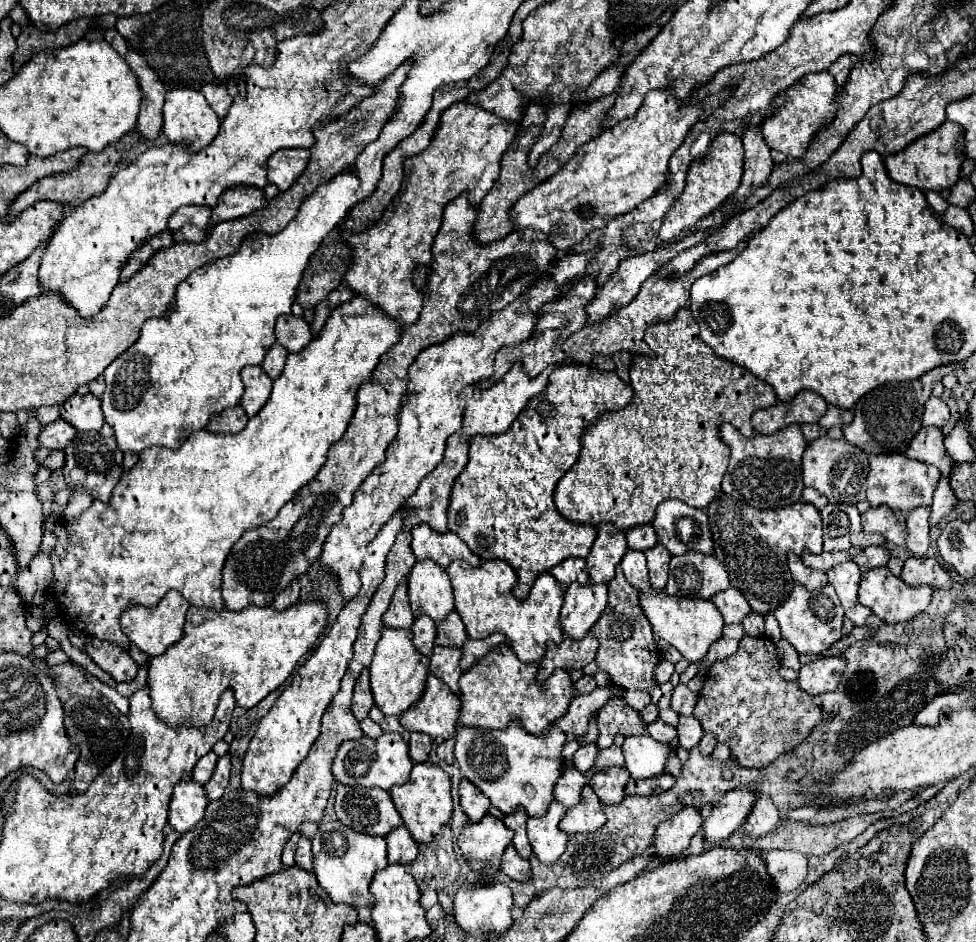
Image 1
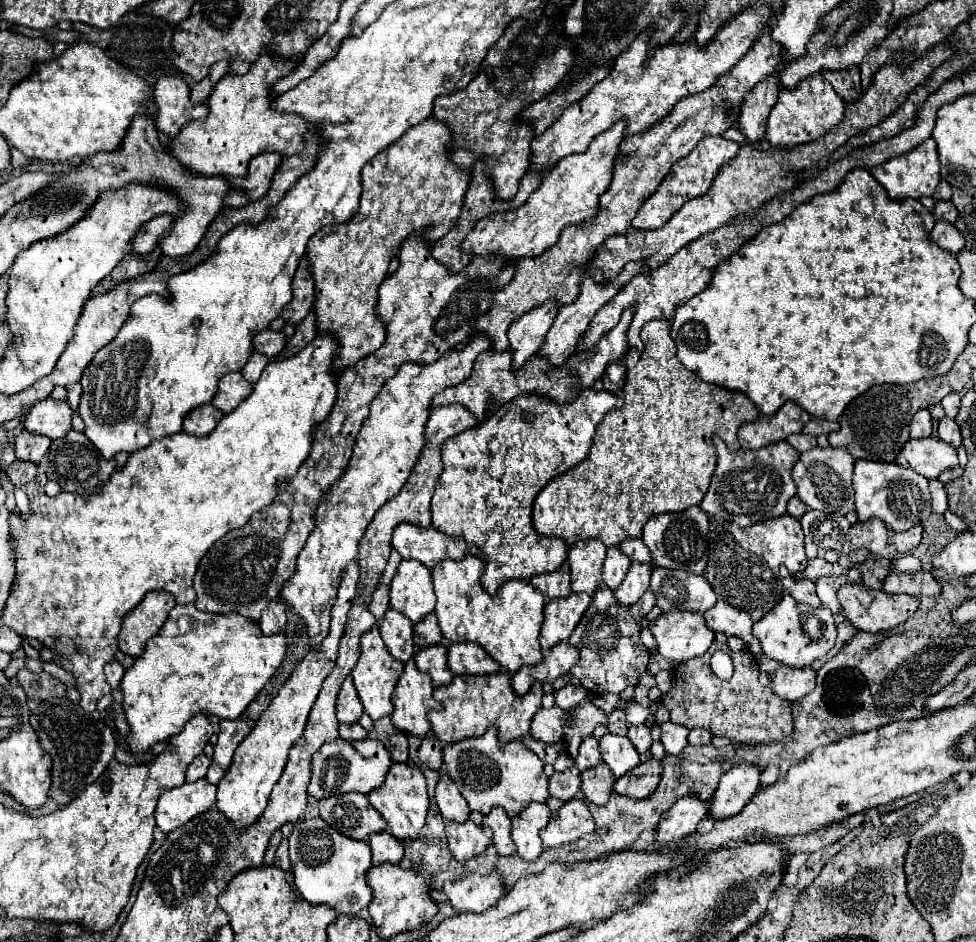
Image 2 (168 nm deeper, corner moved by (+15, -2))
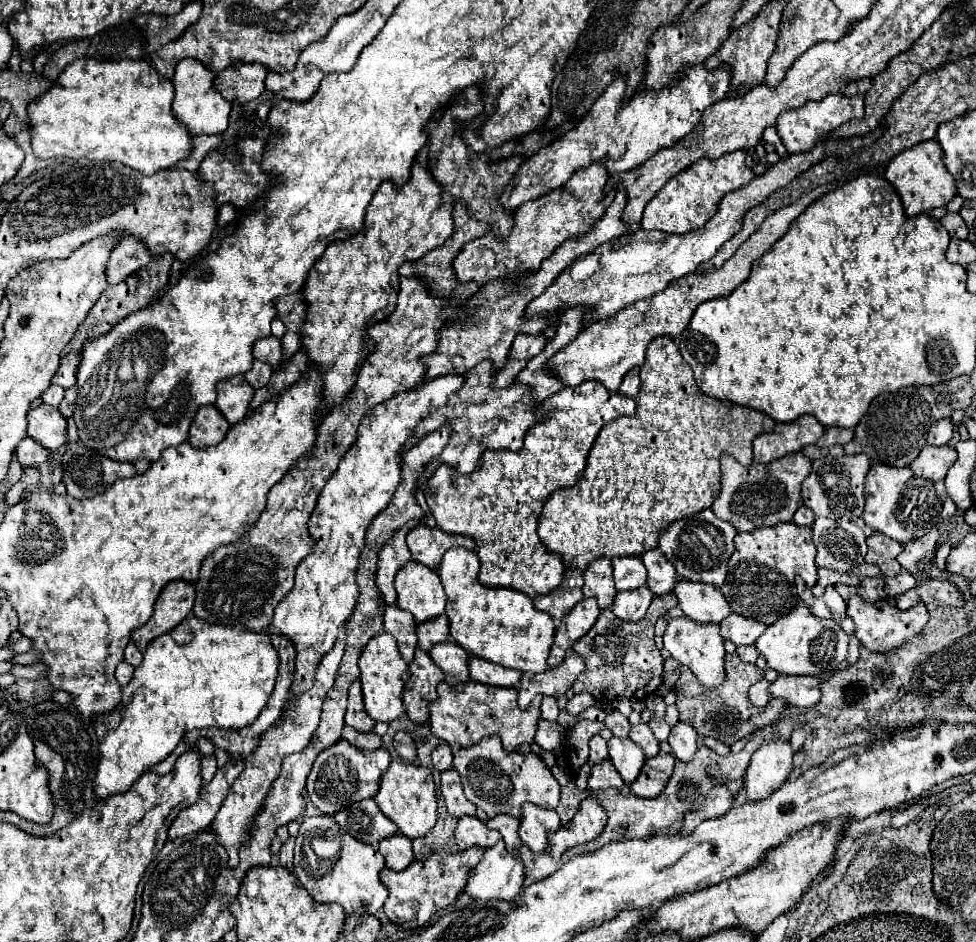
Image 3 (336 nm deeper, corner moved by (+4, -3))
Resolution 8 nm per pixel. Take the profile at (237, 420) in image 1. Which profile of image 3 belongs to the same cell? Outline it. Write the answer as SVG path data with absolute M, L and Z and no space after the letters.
M214 405L200 407L188 433L188 443L194 447L210 447L218 445L226 431L230 429L230 423L220 415L220 411Z

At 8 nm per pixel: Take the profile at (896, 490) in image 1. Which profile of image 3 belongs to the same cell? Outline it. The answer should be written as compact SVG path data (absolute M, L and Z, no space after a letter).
M874 463L866 475L864 483L866 509L864 523L872 531L880 531L898 543L908 543L912 539L922 537L938 523L946 521L956 513L954 501L946 495L942 481L930 481L916 477L910 467L890 467L882 463Z

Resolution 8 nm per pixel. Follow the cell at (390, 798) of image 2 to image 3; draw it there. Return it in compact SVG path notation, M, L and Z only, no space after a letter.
M394 759L384 773L384 779L380 783L380 791L376 793L374 801L378 803L380 811L392 819L400 833L404 833L408 839L424 837L436 823L436 789L432 781L432 773L426 767L406 763L402 759Z

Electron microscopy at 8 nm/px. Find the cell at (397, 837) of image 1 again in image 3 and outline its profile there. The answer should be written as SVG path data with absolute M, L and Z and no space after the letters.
M400 833L386 837L378 843L380 853L386 859L386 867L392 871L402 871L406 869L412 861L414 861L414 853L412 853L412 841Z

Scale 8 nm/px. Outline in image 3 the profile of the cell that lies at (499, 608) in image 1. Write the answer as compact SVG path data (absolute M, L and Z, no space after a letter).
M456 547L448 551L438 569L440 581L448 595L446 615L450 619L450 637L470 655L484 657L492 663L544 673L548 669L548 653L554 641L554 621L544 611L532 607L532 599L512 589L490 589L478 581L480 559L474 551Z

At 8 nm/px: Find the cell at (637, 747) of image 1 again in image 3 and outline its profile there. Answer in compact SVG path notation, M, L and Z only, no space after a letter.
M610 737L608 749L610 749L610 759L612 759L614 767L618 769L618 773L622 775L624 783L632 783L638 777L644 761L646 761L640 747L636 747L630 739Z

